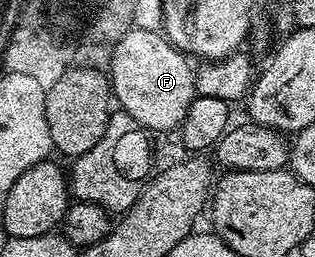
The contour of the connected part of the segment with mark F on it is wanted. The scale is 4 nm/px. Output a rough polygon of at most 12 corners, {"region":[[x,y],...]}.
{"region":[[131,27],[108,67],[115,101],[151,133],[198,93],[187,55]]}

